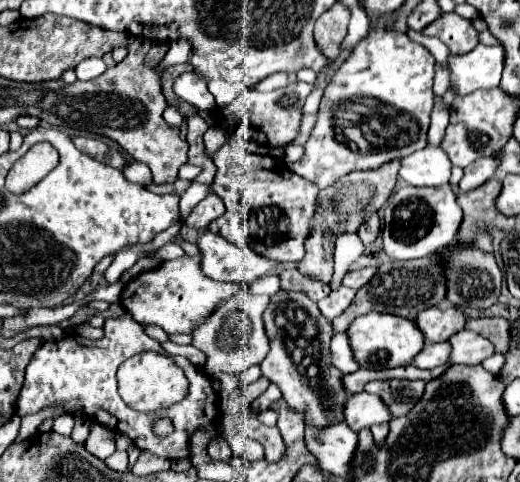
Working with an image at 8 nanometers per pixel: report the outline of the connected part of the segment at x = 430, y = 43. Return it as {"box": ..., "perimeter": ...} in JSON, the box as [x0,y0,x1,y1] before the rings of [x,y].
{"box":[407,29,449,65],"perimeter":[[[409,29],[407,35],[411,37],[411,41],[417,41],[417,43],[423,45],[425,49],[429,49],[437,61],[441,61],[443,65],[447,65],[449,49],[447,49],[439,39],[435,39],[435,37],[427,37],[427,35],[423,35],[423,33],[419,33],[419,31],[413,31],[413,29]]]}

